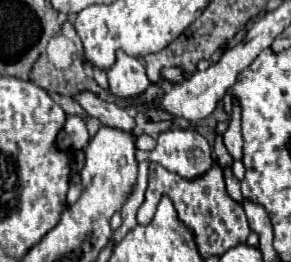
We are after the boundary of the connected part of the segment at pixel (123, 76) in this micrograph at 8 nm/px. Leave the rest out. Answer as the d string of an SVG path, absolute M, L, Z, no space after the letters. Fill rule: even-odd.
M124 51L116 53L114 65L108 69L108 83L110 91L122 99L136 97L144 93L150 85L142 61L132 55L126 55Z

